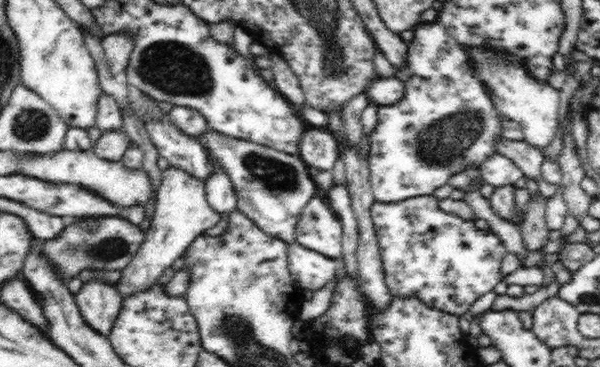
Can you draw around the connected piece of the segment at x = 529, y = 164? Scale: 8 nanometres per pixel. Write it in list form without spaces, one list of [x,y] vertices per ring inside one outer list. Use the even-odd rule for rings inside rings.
[[[502,136],[496,138],[494,147],[500,152],[503,158],[509,159],[522,170],[524,176],[537,181],[542,178],[541,165],[544,156],[541,151],[531,146],[527,141],[510,141]]]

